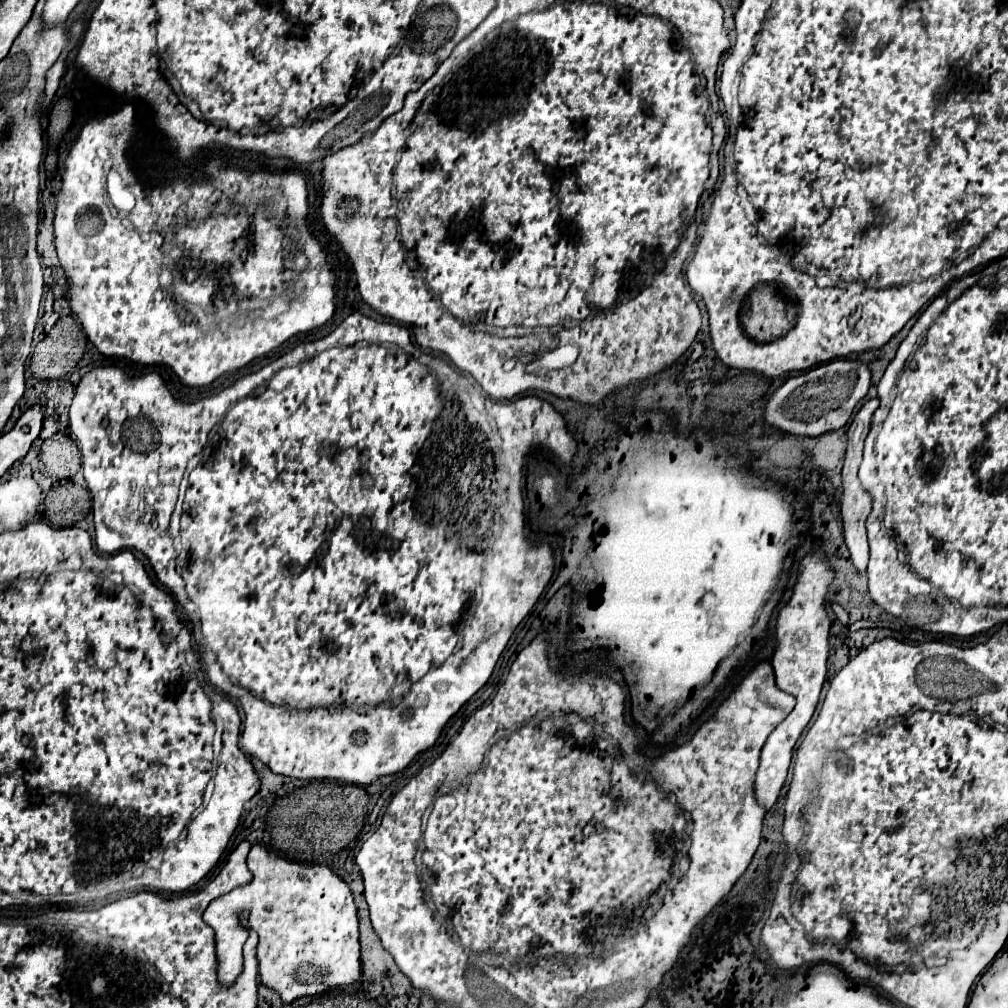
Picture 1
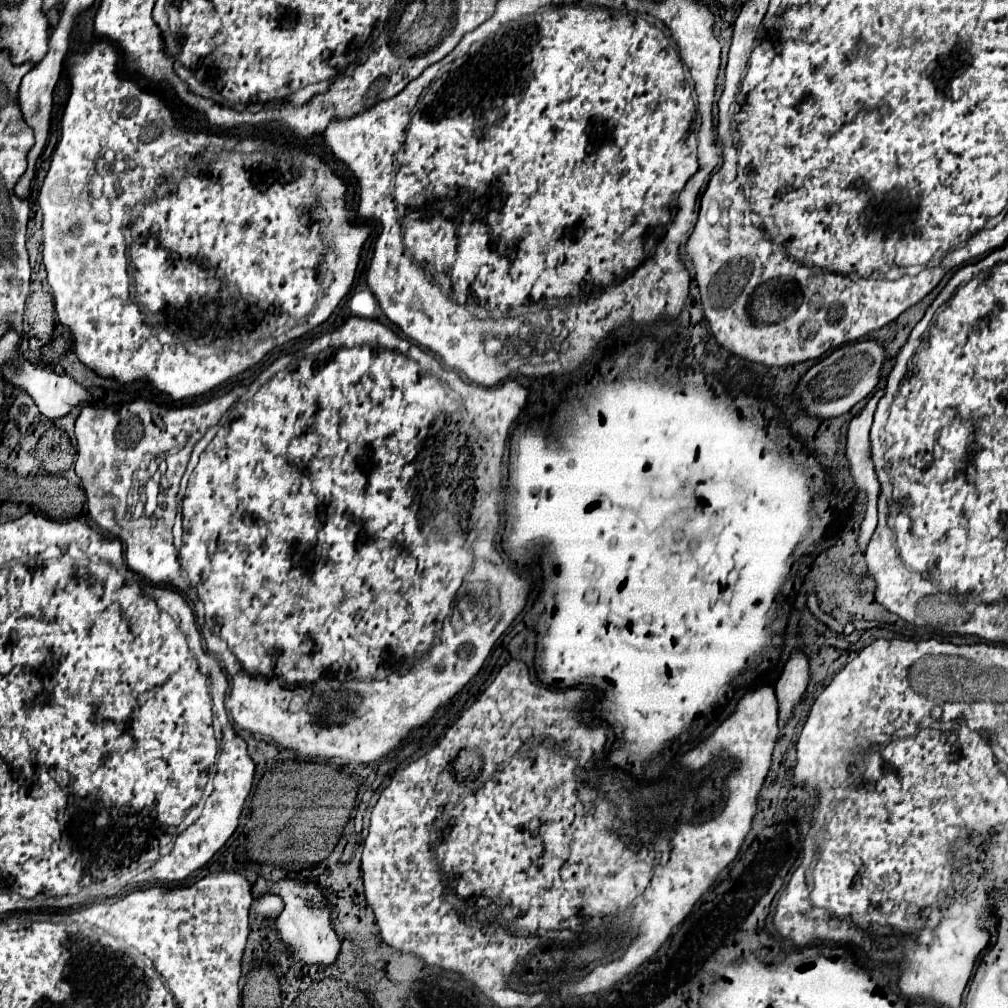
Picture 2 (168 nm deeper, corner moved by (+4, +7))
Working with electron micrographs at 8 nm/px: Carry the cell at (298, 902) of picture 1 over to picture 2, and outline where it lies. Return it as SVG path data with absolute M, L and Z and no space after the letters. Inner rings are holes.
M258 878L256 888L252 890L254 898L270 892L278 894L284 900L284 912L274 920L274 928L282 942L292 946L292 958L302 960L306 964L332 964L340 950L340 940L336 938L334 928L330 926L330 908L324 904L324 896L316 884L302 884L296 880L280 880L280 882L266 882Z

